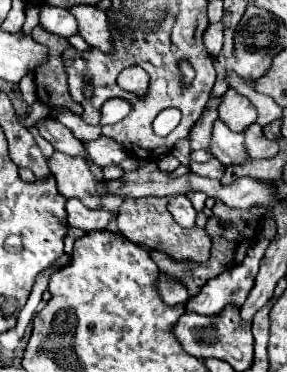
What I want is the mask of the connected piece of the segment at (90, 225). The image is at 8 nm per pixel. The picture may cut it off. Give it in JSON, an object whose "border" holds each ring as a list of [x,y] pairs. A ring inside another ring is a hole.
{"border":[[[67,200],[67,214],[69,214],[69,224],[85,232],[105,230],[111,220],[111,212],[107,208],[89,210],[87,206],[83,206],[77,200]]]}

